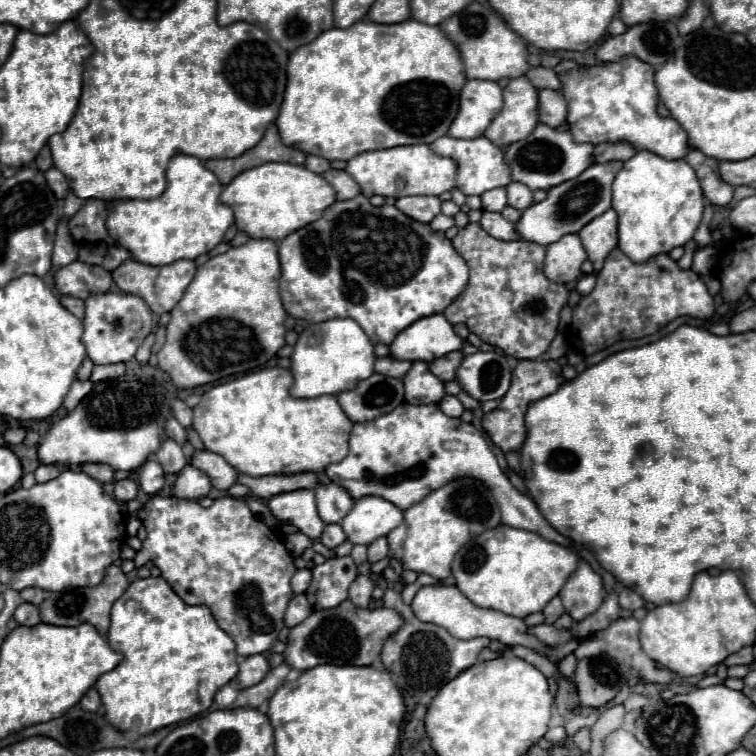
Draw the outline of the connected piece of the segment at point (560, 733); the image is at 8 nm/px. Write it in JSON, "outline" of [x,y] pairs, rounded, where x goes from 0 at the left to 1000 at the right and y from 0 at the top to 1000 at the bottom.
{"outline":[[[730,962],[730,964],[725,964],[722,972],[720,972],[720,978],[722,978],[728,985],[738,985],[738,983],[743,983],[746,975],[749,975],[746,962]]]}

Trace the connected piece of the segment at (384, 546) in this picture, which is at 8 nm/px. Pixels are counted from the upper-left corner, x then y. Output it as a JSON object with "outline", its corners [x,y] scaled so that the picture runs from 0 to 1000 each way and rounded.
{"outline":[[[503,710],[503,713],[497,713],[495,718],[487,721],[487,742],[489,745],[497,745],[497,742],[508,739],[511,734],[513,734],[513,716],[511,716],[511,710]]]}

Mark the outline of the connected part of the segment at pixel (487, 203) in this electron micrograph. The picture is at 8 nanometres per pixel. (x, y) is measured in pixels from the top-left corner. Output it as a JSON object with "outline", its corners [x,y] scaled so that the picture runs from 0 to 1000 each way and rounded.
{"outline":[[[648,250],[638,255],[638,276],[640,279],[664,279],[669,274],[669,250]]]}

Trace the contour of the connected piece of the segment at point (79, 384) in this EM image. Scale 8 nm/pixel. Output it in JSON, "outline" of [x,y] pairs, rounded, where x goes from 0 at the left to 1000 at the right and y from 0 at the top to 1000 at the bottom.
{"outline":[[[101,501],[101,504],[95,507],[95,512],[93,512],[87,528],[85,528],[85,538],[87,538],[90,544],[95,544],[122,515],[122,504],[103,504],[103,501]]]}

